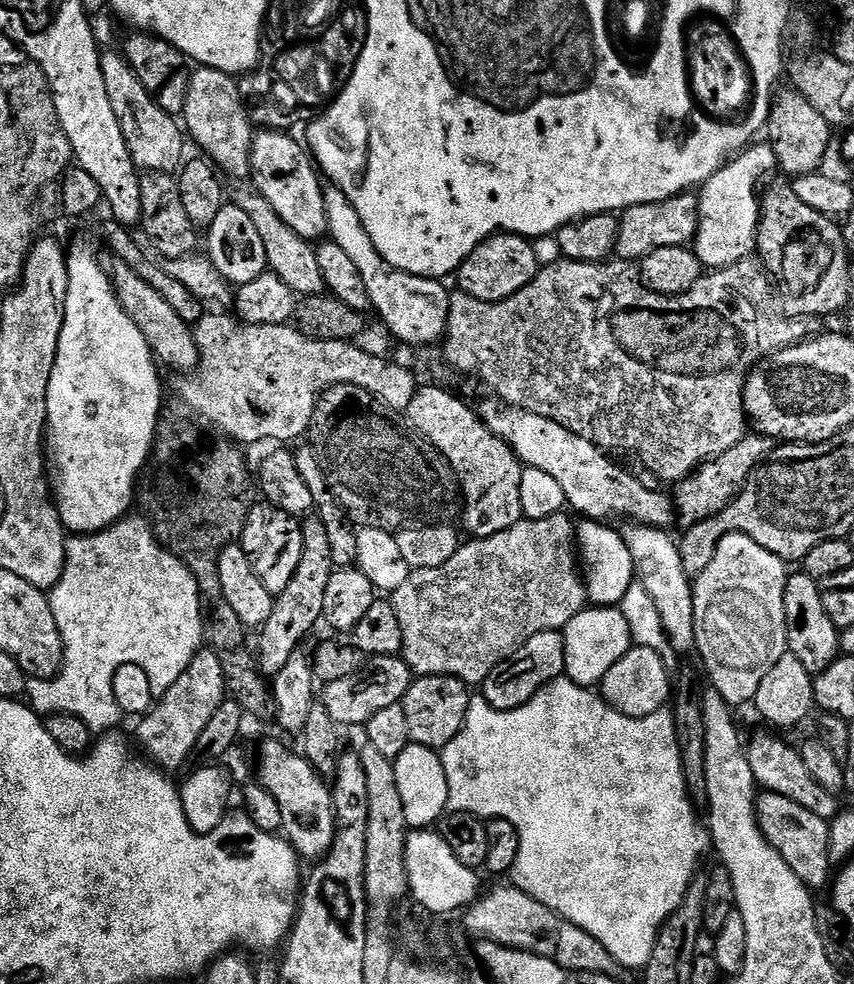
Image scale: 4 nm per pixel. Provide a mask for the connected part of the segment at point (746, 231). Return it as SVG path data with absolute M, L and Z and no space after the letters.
M756 142L747 150L733 156L699 189L700 221L694 251L705 269L729 268L740 260L749 259L756 252L762 199L760 184L767 185L773 179L771 176L777 175L777 172L778 165L772 145Z

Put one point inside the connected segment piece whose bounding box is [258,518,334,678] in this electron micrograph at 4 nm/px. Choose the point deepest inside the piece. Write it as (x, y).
(294, 613)

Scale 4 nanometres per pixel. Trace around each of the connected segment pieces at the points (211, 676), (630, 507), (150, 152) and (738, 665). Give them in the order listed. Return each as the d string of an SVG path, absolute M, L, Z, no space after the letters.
M204 646L194 654L190 666L182 670L182 678L166 690L153 703L151 710L145 716L139 717L136 736L140 739L143 755L151 763L164 770L180 768L191 761L194 746L198 746L198 737L210 723L210 718L218 711L218 706L226 699L228 687L222 674L222 662L218 662L218 654Z
M491 399L478 408L484 424L512 447L521 464L551 474L558 486L562 486L566 505L573 513L581 512L581 517L601 522L611 521L611 516L629 516L629 521L647 524L650 528L667 529L671 520L673 523L673 497L647 488L638 477L619 468L603 448L594 446L594 442L586 442L586 438L578 438L578 434L566 430L566 426L558 426L558 422L550 418L542 418L542 414Z
M105 51L101 55L100 65L102 79L106 81L106 94L110 94L110 107L118 118L118 126L122 126L122 138L126 138L126 146L137 169L145 173L175 173L186 160L186 132L181 121L166 114L166 110L162 110L162 106L158 106L158 102L154 102L150 94L146 94L146 86L138 82L138 74L134 74L134 70L119 51Z
M732 532L730 535L727 535L726 538L722 538L722 541L718 544L718 546L715 548L715 554L714 557L711 558L710 564L706 566L702 574L700 574L698 577L695 577L693 579L693 589L692 589L692 597L694 598L694 630L696 631L696 646L695 651L697 653L700 652L700 656L702 659L704 659L704 668L703 671L706 673L708 671L708 676L710 679L712 679L711 687L716 691L718 694L722 694L722 698L727 702L727 704L733 705L733 706L739 706L739 704L748 704L751 705L753 701L755 701L756 695L758 694L758 686L762 686L762 678L766 678L766 674L770 674L770 670L774 670L774 666L778 666L778 662L782 662L782 658L784 656L789 655L788 651L788 631L786 630L786 608L785 608L785 586L786 582L789 578L787 563L778 558L777 555L774 555L770 552L770 550L766 550L765 547L759 546L752 538L750 538L748 535L744 535L741 532Z

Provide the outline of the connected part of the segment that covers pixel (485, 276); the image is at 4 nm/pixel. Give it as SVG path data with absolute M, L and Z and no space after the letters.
M498 232L485 238L466 258L466 262L462 262L460 269L454 273L455 287L470 294L470 298L478 298L482 302L502 302L510 298L510 294L518 294L518 290L530 283L541 267L538 258L534 258L534 246L529 237L515 236L513 232Z

